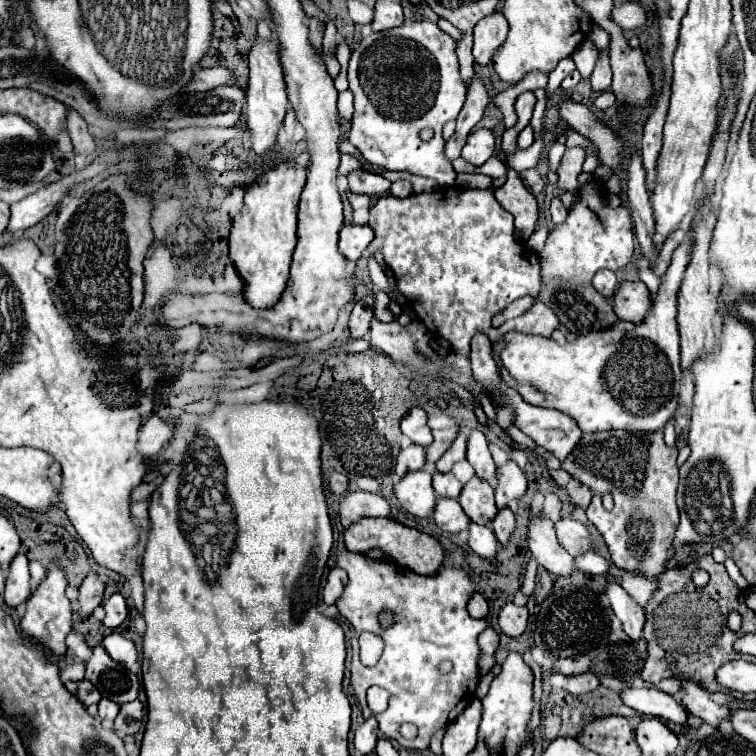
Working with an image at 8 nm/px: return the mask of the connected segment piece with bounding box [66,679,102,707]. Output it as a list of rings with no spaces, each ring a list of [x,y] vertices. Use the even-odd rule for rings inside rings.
[[[70,681],[70,683],[66,683],[66,689],[84,705],[84,707],[88,707],[88,705],[92,705],[92,703],[98,703],[100,699],[102,699],[102,695],[100,695],[100,691],[90,683],[90,681],[78,681],[78,683],[74,683],[74,681]]]

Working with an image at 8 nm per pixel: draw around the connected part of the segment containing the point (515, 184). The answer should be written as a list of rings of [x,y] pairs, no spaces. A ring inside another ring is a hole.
[[[514,169],[508,171],[508,181],[494,189],[494,195],[498,203],[514,215],[514,225],[516,225],[516,239],[520,243],[526,243],[528,237],[536,229],[538,221],[538,203],[534,195],[524,187],[522,179]]]

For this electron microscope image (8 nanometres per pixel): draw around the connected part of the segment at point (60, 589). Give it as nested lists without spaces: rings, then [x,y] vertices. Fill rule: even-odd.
[[[52,565],[48,571],[46,581],[32,593],[32,597],[26,601],[26,615],[20,621],[20,629],[26,637],[38,641],[46,649],[50,649],[54,655],[66,655],[64,639],[72,631],[72,613],[70,613],[70,601],[64,595],[66,579],[64,571],[58,565]]]

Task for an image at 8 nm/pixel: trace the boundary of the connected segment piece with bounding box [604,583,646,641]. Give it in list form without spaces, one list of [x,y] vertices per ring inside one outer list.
[[[610,583],[604,591],[604,595],[610,601],[612,611],[616,613],[616,617],[624,623],[624,631],[632,641],[638,641],[642,637],[642,627],[644,627],[644,609],[618,585],[618,583]]]

